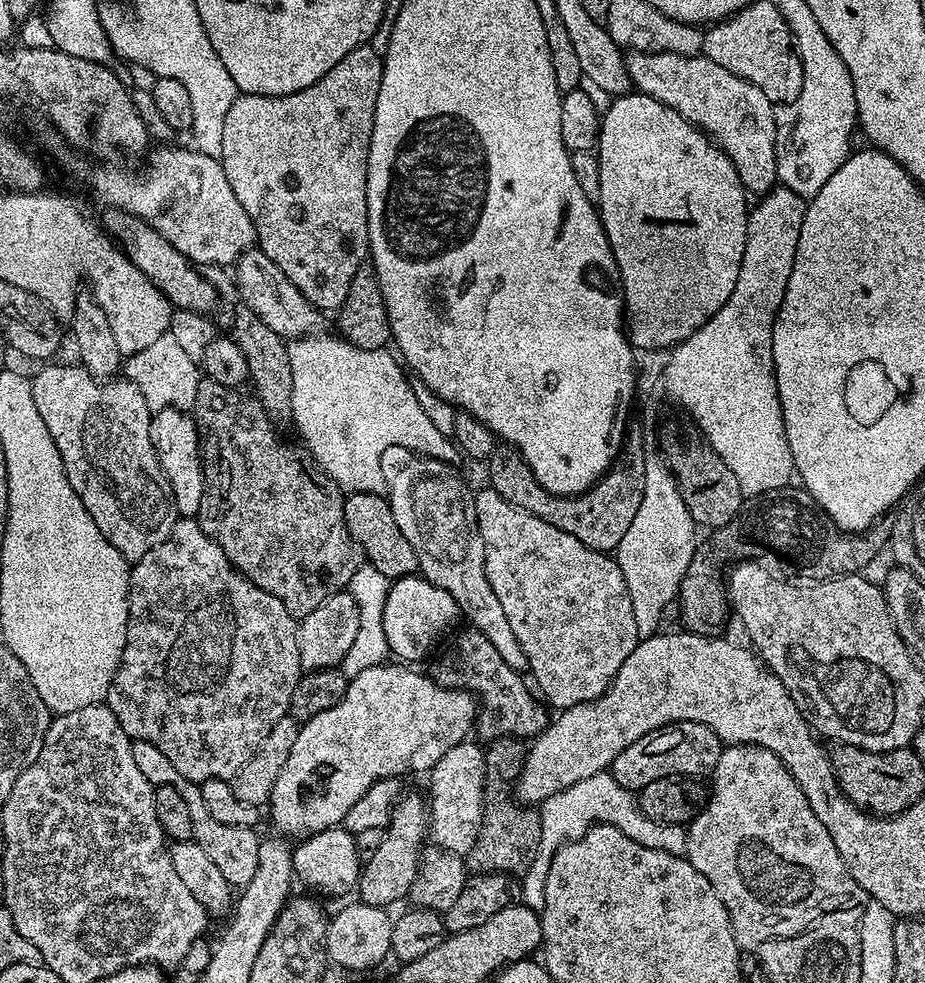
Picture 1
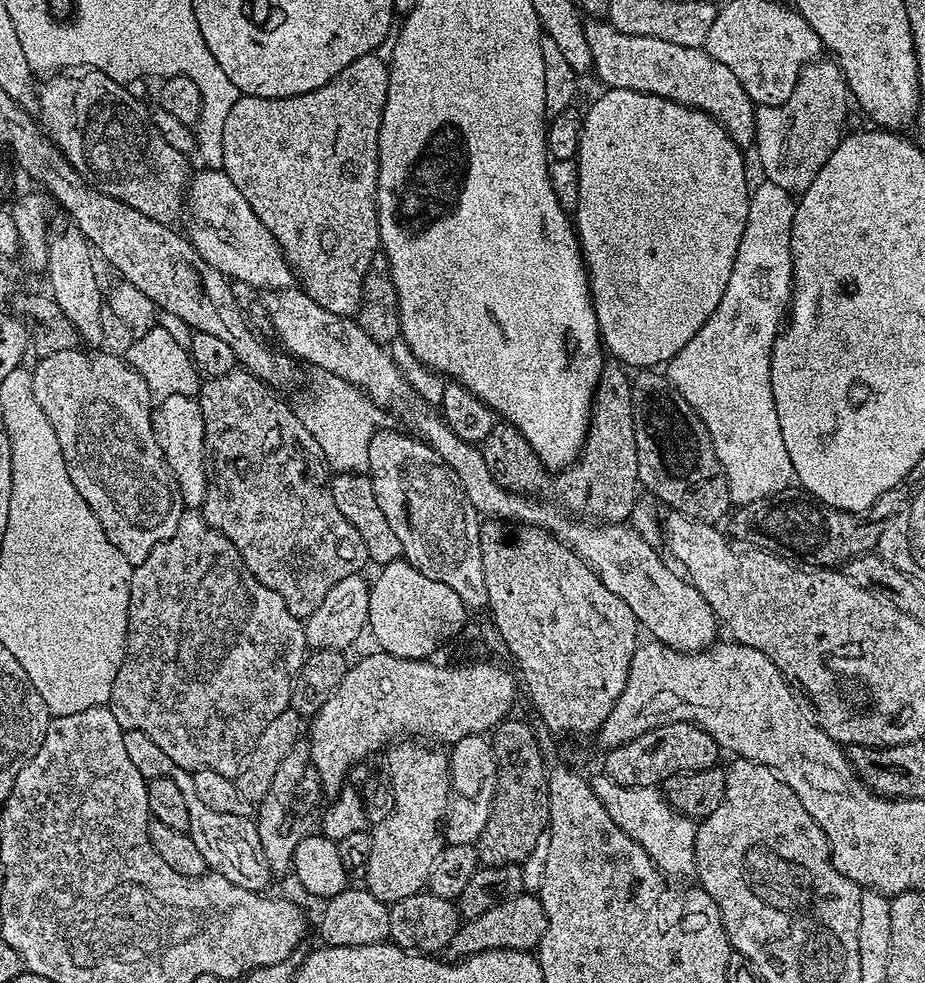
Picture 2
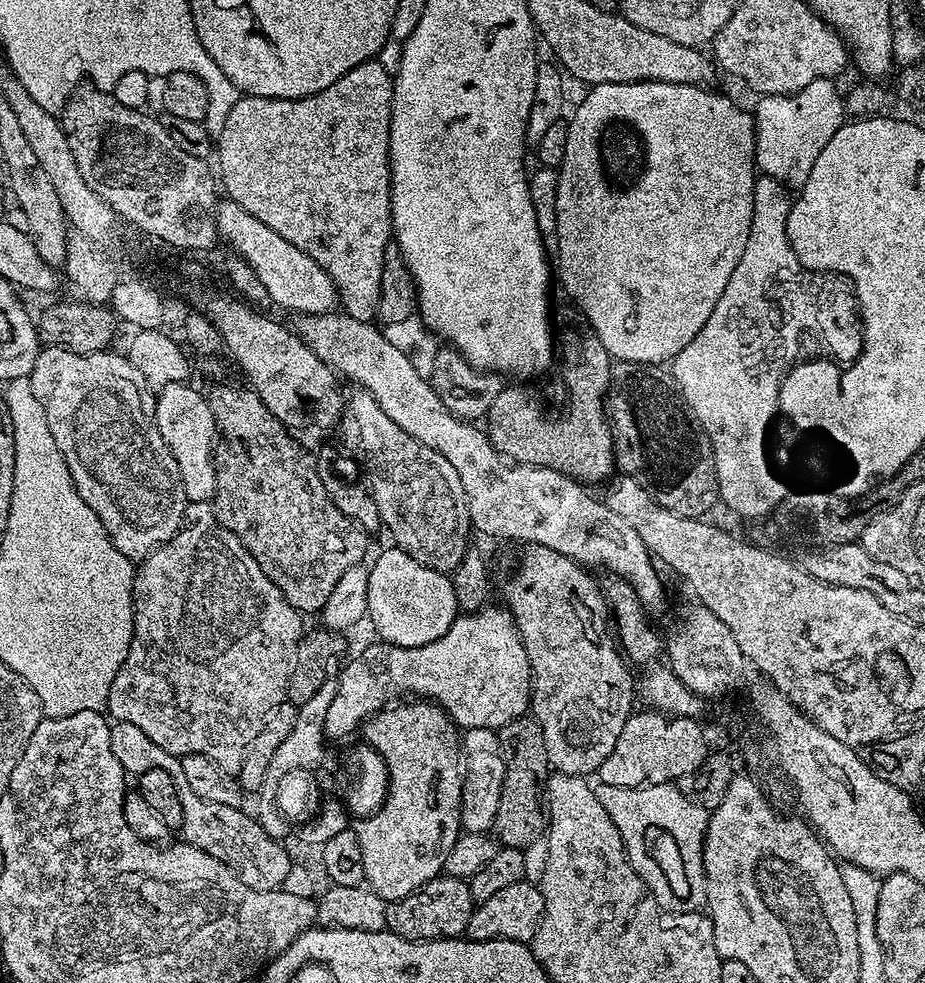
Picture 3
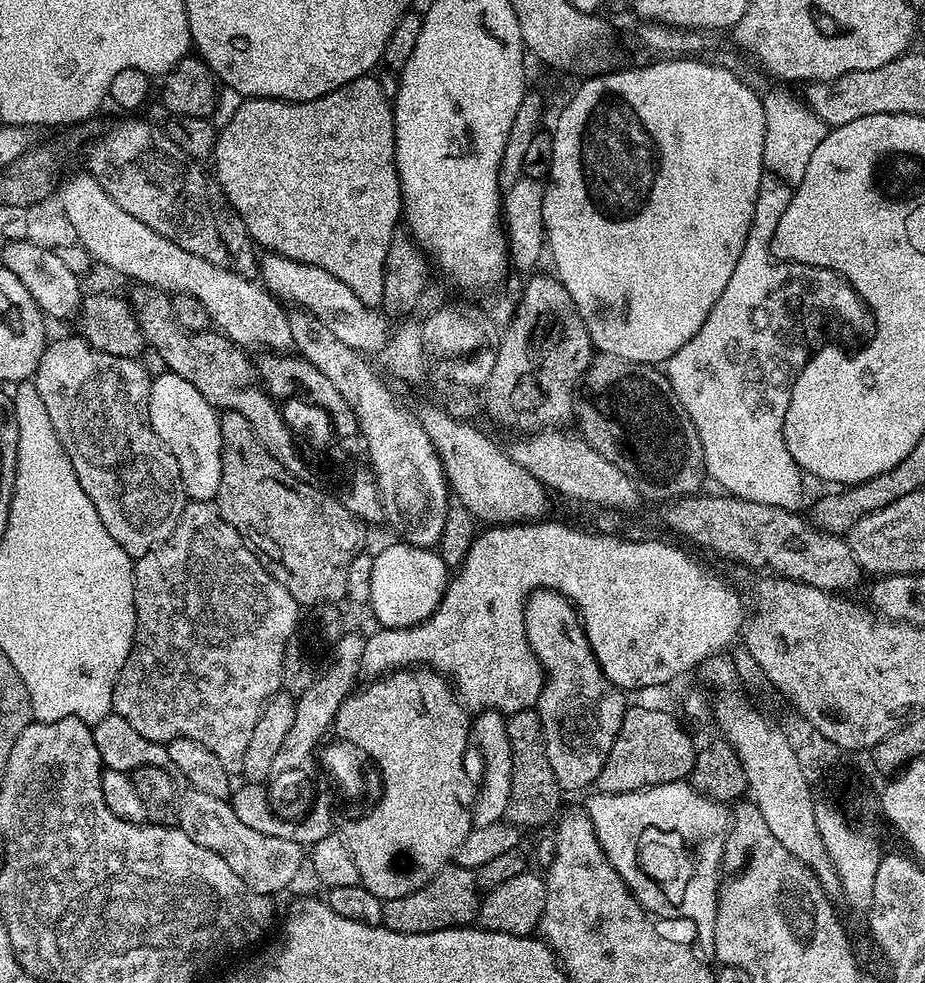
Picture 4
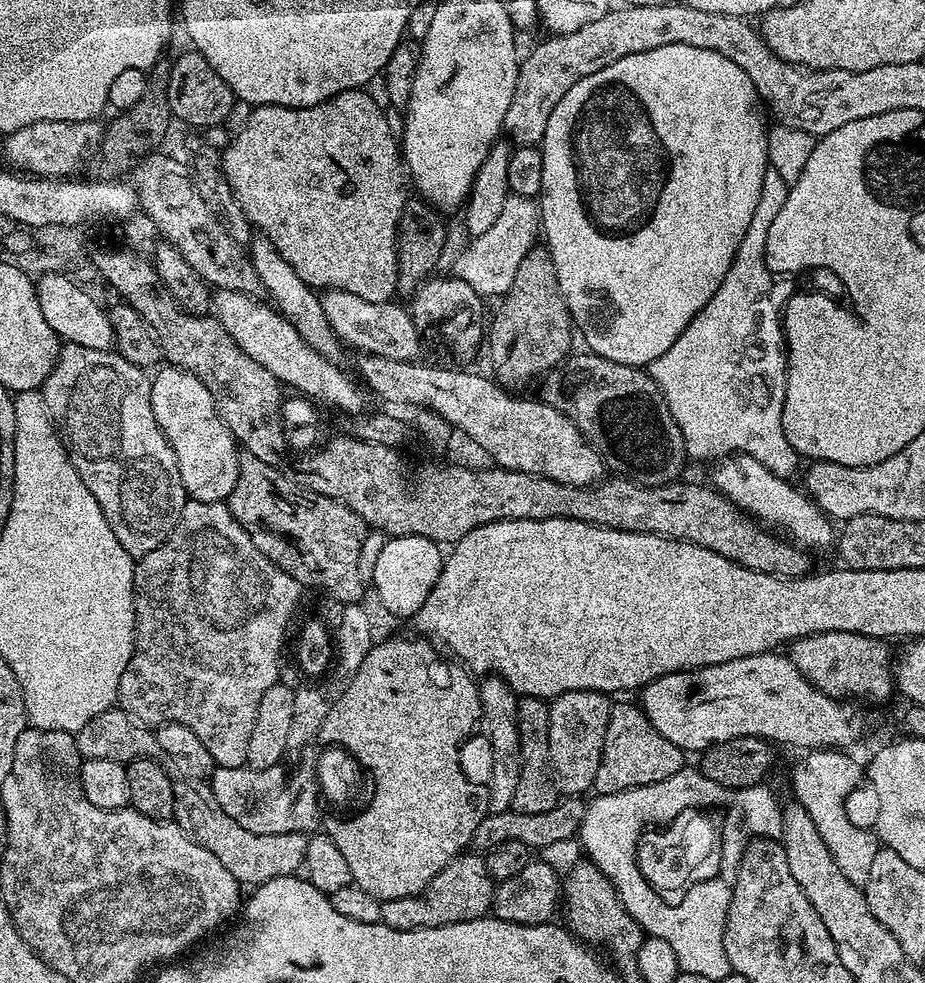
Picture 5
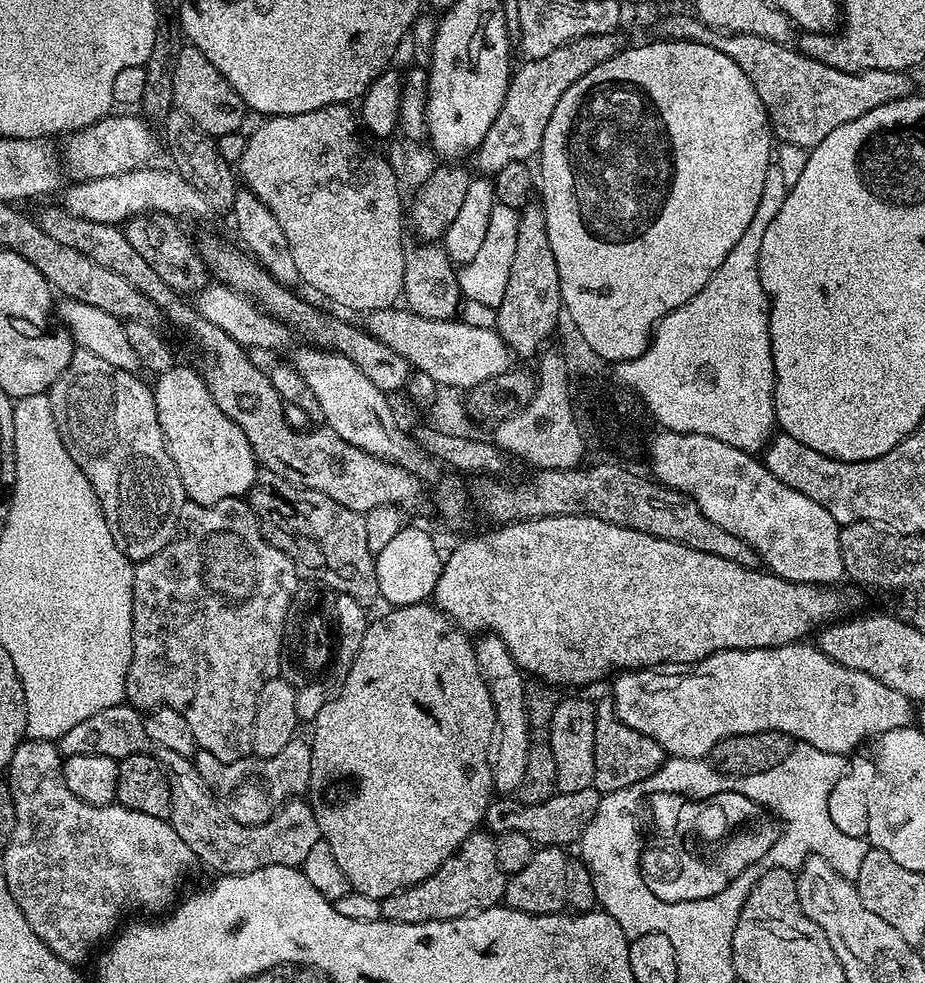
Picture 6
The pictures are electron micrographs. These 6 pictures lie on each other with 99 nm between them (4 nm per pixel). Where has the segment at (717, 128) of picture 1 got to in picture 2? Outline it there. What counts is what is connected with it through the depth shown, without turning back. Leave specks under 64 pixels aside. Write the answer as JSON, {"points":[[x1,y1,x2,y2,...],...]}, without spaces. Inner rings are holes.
{"points":[[594,19,585,23,584,34,590,46,594,75,604,86,638,90,697,108,713,116,740,149,748,150,755,145,757,105,753,104,750,94,742,90,742,82,734,78,734,73,704,48,677,46,675,42,662,42,662,38,622,34,613,24]]}

